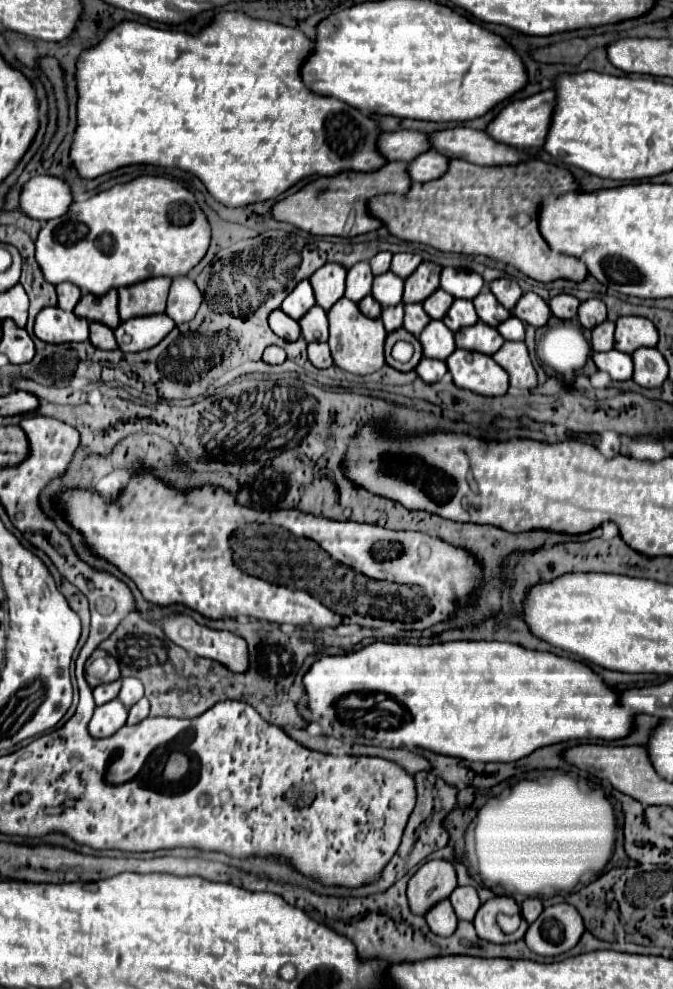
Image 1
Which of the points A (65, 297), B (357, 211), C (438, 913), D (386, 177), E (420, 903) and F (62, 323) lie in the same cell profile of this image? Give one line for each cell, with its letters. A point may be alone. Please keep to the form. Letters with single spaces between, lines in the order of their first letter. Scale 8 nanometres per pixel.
A
B D
C
E
F

